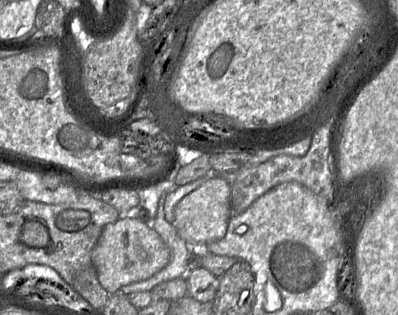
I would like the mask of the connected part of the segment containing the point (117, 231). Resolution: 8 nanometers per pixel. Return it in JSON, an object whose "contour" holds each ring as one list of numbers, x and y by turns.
{"contour":[[123,214,117,221,107,224,92,250,98,281,110,295,125,285,152,277,170,260,171,251,160,235,134,214]]}

